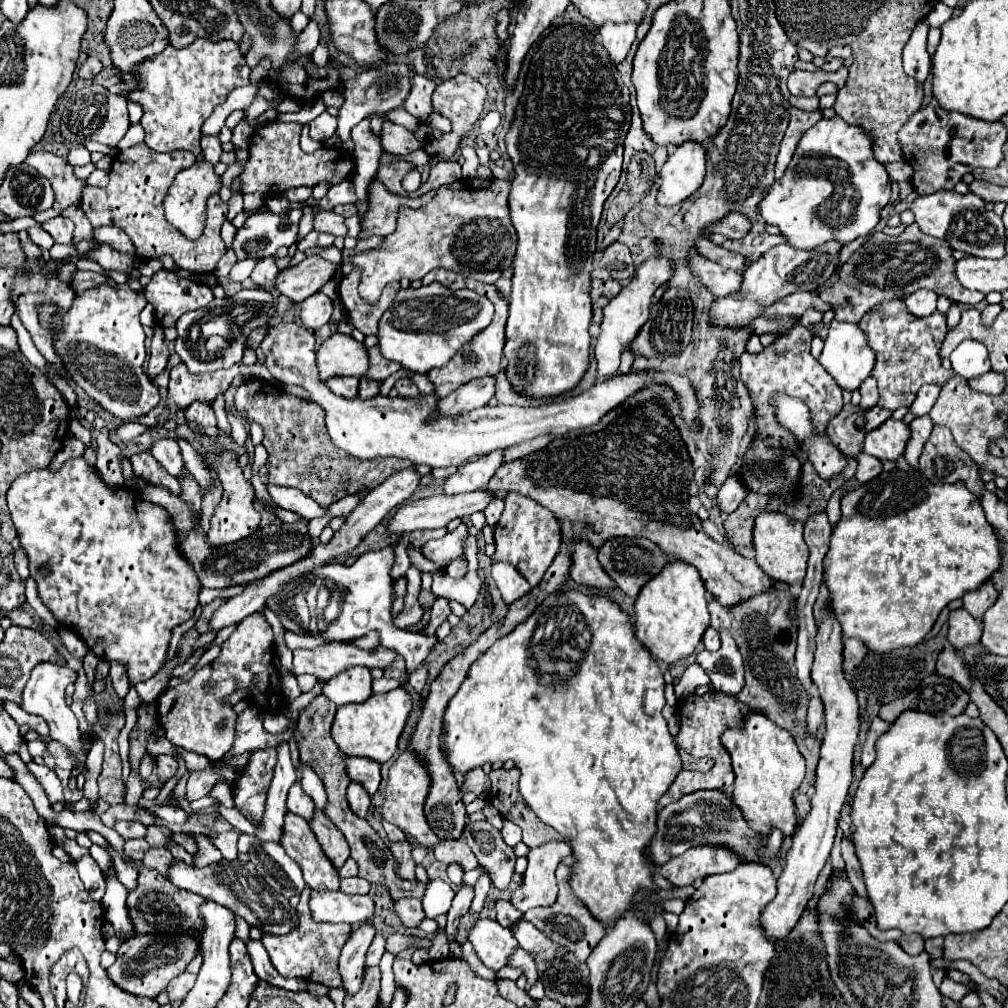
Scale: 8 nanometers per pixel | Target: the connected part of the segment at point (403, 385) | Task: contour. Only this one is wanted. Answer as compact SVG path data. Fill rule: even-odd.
M403 378L403 380L399 380L399 382L395 382L395 388L397 388L397 392L399 392L399 396L417 396L419 394L419 390L417 390L417 386L411 382L411 380L407 380L407 378Z

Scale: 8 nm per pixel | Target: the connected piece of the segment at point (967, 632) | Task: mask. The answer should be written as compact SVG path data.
M965 608L951 610L949 614L949 634L947 640L957 648L965 648L969 644L977 644L983 634L983 626L979 620L975 620Z

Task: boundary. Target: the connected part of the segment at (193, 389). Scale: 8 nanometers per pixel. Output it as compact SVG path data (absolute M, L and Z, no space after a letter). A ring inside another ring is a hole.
M243 362L231 366L229 370L217 370L207 374L193 374L187 370L187 366L177 364L171 368L171 380L169 380L169 404L177 410L185 410L193 400L213 402L219 392L225 392L231 384L231 380L243 374L243 378L263 378L273 380L269 370L261 364L245 366Z

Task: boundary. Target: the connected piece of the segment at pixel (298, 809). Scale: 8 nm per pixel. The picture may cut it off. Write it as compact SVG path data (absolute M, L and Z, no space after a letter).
M295 782L295 784L291 786L289 796L287 796L287 808L289 808L293 814L303 816L305 820L311 820L313 810L315 810L315 804L313 804L313 800L303 792L301 782Z

